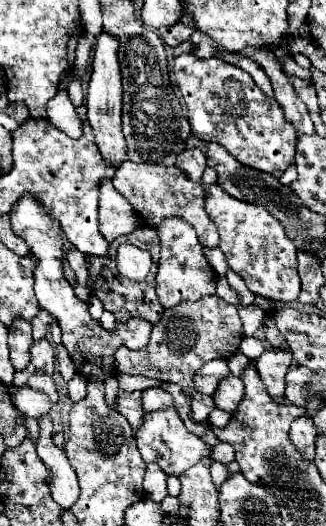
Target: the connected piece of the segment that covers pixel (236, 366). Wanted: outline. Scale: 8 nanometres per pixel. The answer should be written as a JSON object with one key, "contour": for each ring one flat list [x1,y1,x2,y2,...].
{"contour":[[238,351,236,355,228,357,228,359,226,359,226,363,228,363,228,367,230,367,230,371,232,371,232,373,240,375,240,371,244,371,244,367,248,367,248,357,246,357,246,355,242,355,242,353]]}

